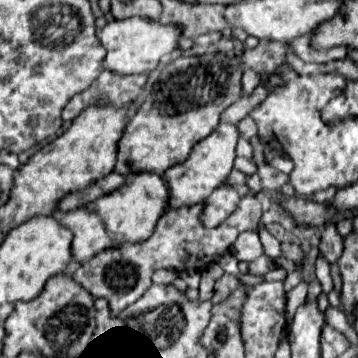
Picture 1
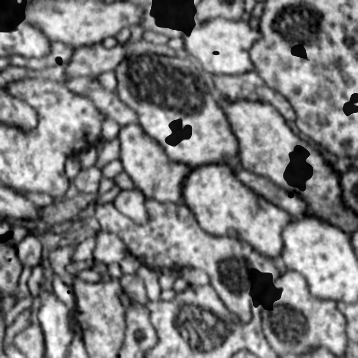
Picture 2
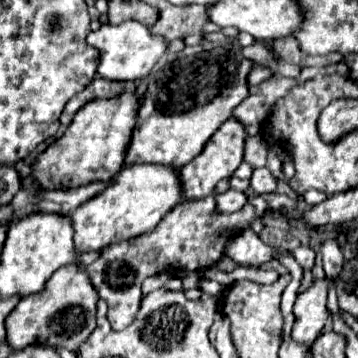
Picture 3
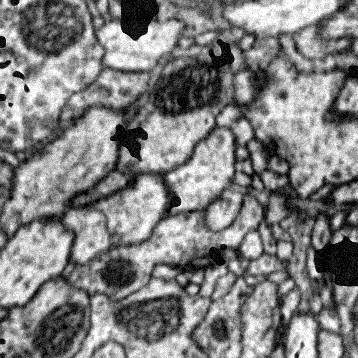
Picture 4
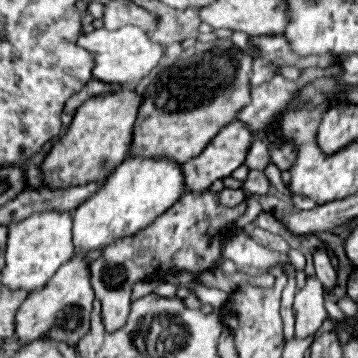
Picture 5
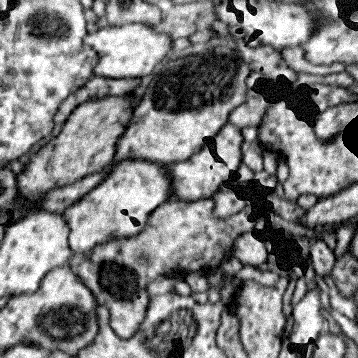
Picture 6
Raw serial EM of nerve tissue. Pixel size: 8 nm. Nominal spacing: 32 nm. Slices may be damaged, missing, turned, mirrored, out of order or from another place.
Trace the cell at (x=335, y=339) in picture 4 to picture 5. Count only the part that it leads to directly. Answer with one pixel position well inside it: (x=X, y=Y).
(x=326, y=350)

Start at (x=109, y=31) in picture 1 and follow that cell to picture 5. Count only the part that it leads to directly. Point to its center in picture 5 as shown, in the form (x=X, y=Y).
(x=126, y=56)

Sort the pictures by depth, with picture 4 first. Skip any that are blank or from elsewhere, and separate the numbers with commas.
4, 1, 2, 6, 3, 5

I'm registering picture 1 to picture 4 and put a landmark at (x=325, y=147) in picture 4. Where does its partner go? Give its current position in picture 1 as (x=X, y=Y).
(x=327, y=143)

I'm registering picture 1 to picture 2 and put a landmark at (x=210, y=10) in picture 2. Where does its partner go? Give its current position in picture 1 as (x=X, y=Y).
(x=144, y=10)

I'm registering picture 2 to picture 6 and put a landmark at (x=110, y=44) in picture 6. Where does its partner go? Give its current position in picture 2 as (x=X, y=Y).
(x=240, y=40)

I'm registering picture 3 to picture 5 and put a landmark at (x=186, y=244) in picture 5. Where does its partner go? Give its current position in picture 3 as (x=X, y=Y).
(x=188, y=246)

